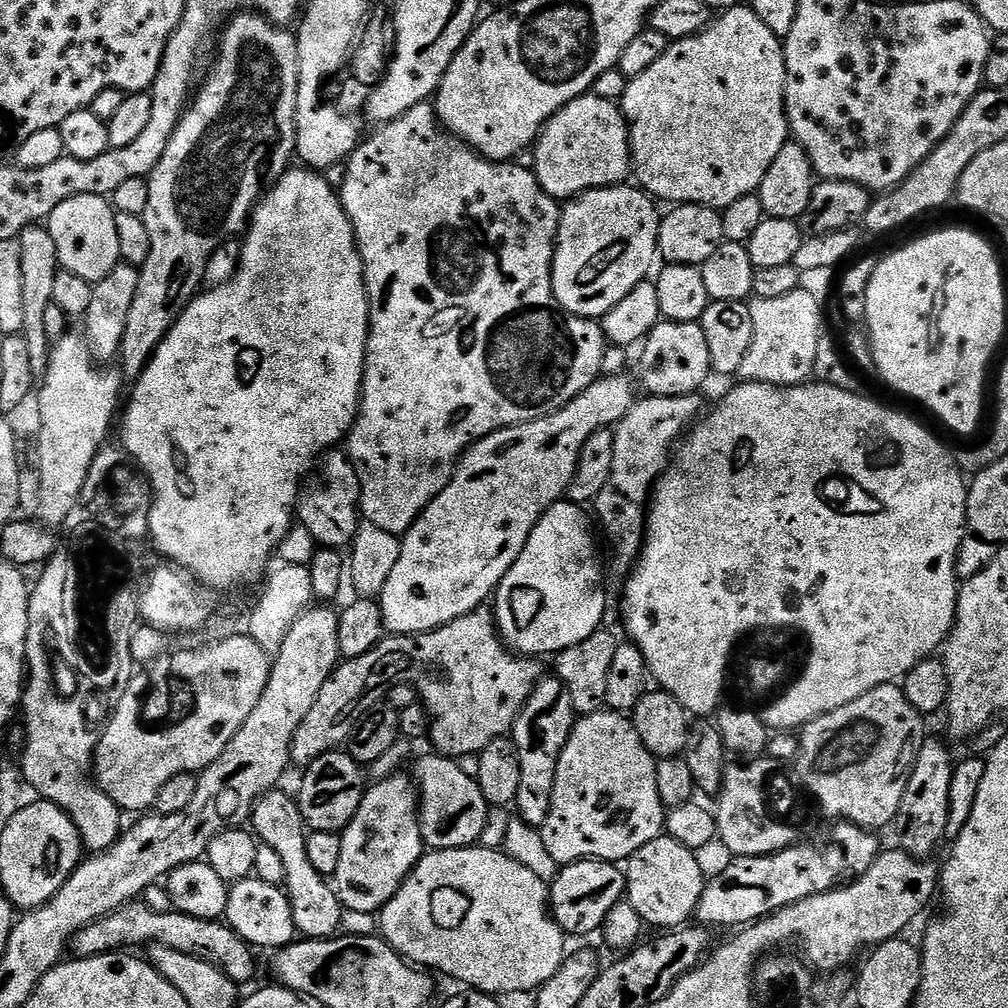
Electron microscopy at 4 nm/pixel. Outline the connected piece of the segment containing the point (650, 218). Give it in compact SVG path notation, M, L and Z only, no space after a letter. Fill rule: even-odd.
M623 183L610 188L591 188L588 192L583 192L582 195L567 201L563 205L560 214L560 229L556 235L556 253L552 259L552 289L560 305L576 316L602 318L610 310L614 310L614 306L618 306L618 302L622 302L622 298L626 298L626 294L630 294L630 290L634 290L634 286L638 286L644 280L649 279L650 273L653 271L652 263L658 260L661 209L656 209L658 207L657 201L649 193L636 186L633 186L633 188L628 187L627 183Z

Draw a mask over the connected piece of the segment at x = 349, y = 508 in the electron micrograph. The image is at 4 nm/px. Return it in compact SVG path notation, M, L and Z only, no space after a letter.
M340 450L329 451L319 468L303 485L298 501L298 520L304 523L305 530L317 540L317 545L344 550L351 545L362 523L358 474L352 461Z

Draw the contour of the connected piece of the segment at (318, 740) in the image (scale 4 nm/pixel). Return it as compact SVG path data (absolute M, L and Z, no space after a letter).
M481 606L477 608L476 611L466 614L462 618L458 618L446 626L436 628L432 632L417 632L411 636L389 635L387 638L381 640L379 644L375 644L366 654L362 654L353 660L344 660L343 663L337 667L336 671L333 672L332 677L328 679L326 686L322 686L322 694L318 694L318 702L314 702L314 706L310 706L310 714L306 714L306 718L302 718L302 726L298 726L298 730L294 734L294 738L292 739L292 764L296 766L298 766L298 764L301 764L301 766L311 764L313 760L316 760L322 754L333 751L333 749L337 747L336 732L344 732L343 734L351 733L352 729L355 728L362 719L360 707L364 704L364 684L370 683L372 676L376 676L376 680L380 684L385 683L384 685L387 685L389 682L395 682L396 684L406 684L416 689L419 699L422 701L424 707L428 709L428 714L432 718L430 741L432 740L433 746L436 747L433 749L441 756L449 758L474 756L480 753L486 746L490 746L490 742L507 737L509 733L511 733L512 723L518 718L522 706L530 698L530 694L542 679L542 673L540 673L541 661L536 658L519 655L505 647L496 630L495 615L493 615L489 609L487 612L486 609L487 607Z

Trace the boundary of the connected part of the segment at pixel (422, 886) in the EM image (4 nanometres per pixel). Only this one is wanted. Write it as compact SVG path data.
M484 847L432 850L421 856L420 861L416 864L416 869L404 879L404 885L394 894L394 898L390 898L390 902L380 909L378 913L379 935L387 940L392 949L413 965L424 970L437 968L438 971L445 972L446 975L453 976L456 980L461 980L464 986L477 992L487 992L489 996L497 998L512 996L515 992L535 993L536 989L543 986L546 981L554 978L556 971L563 966L566 959L566 951L564 952L566 933L553 919L549 907L549 885L546 881L538 878L538 874L534 874L534 870L526 870L526 866L522 866L522 862L510 858L507 852L503 850L495 852L492 848Z

